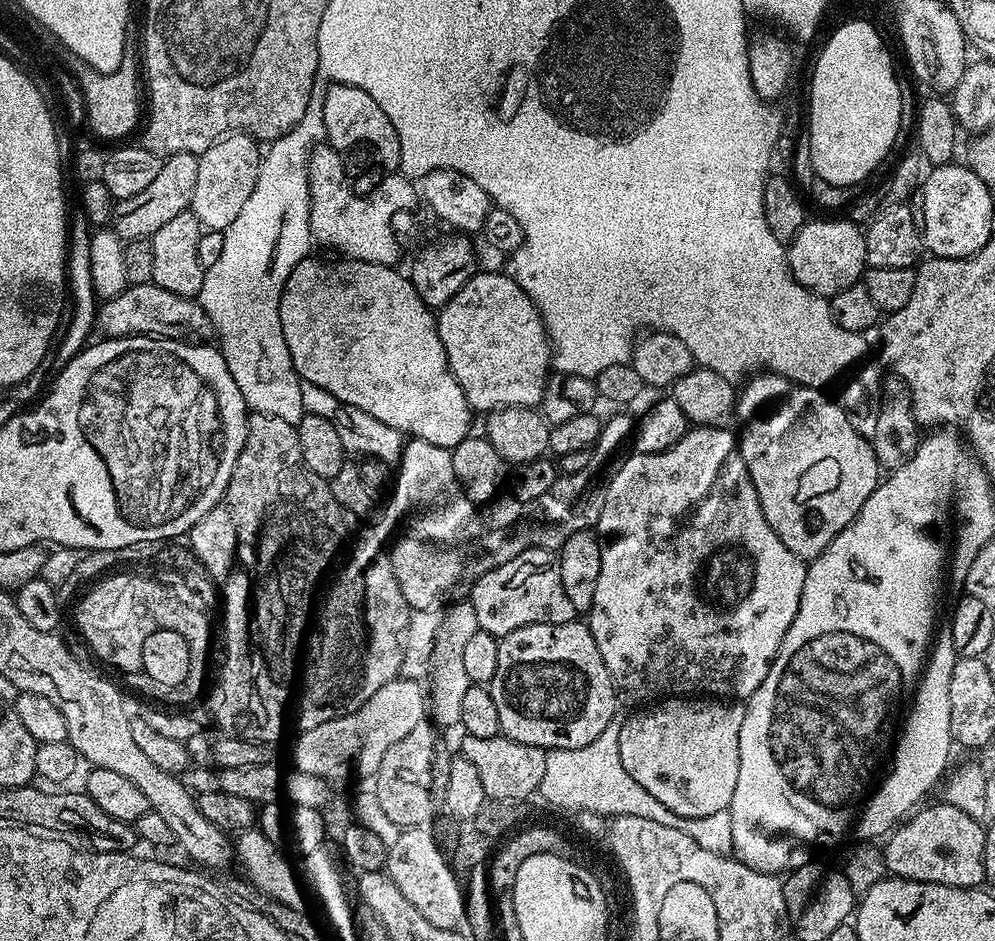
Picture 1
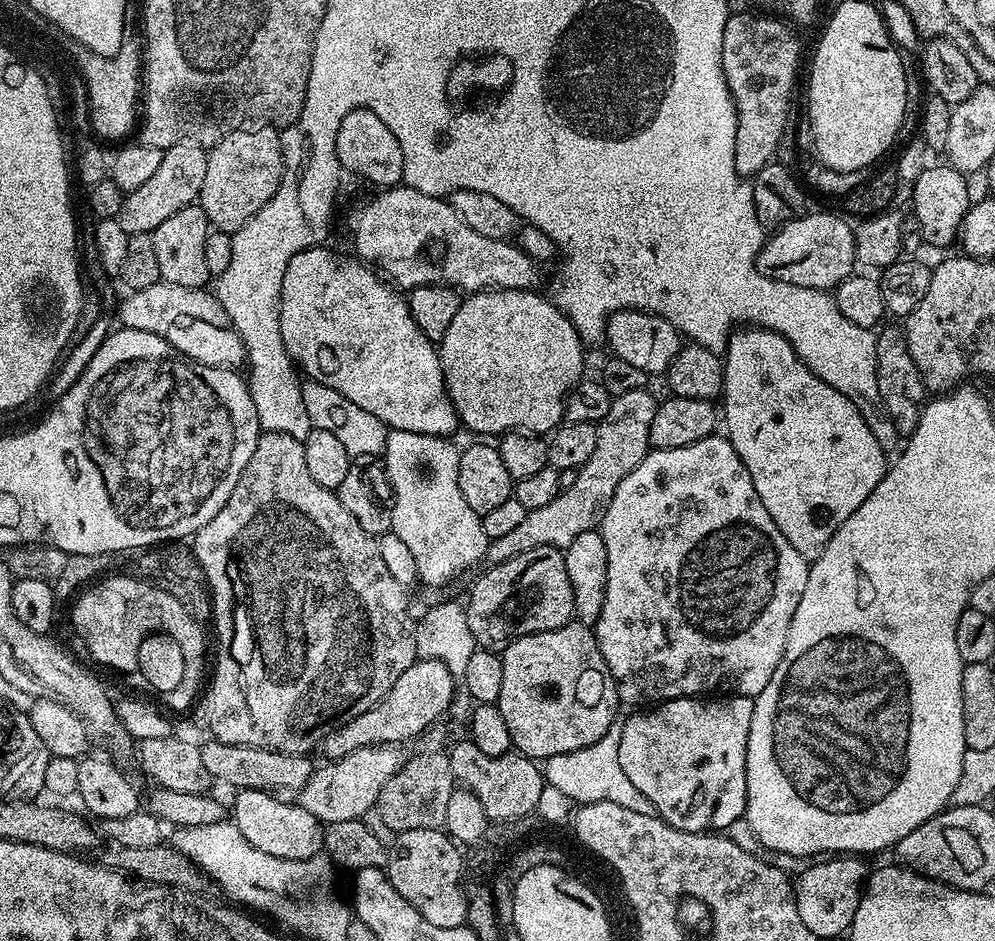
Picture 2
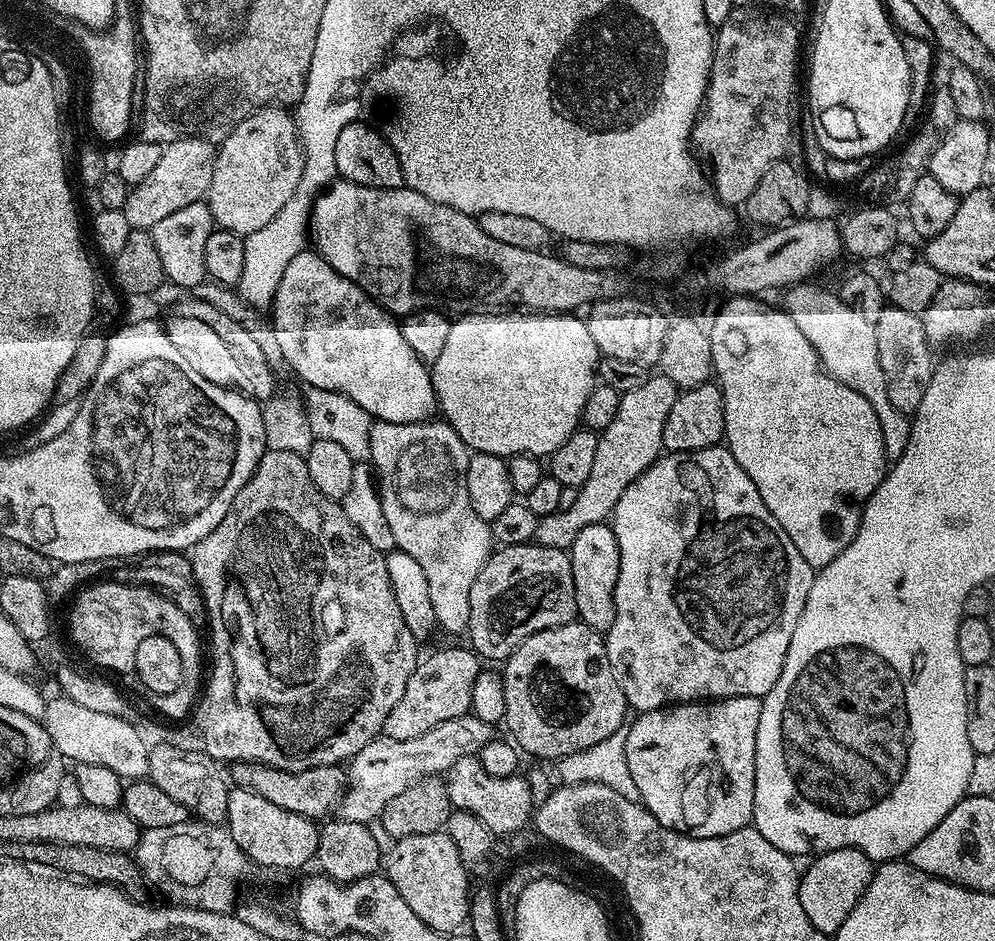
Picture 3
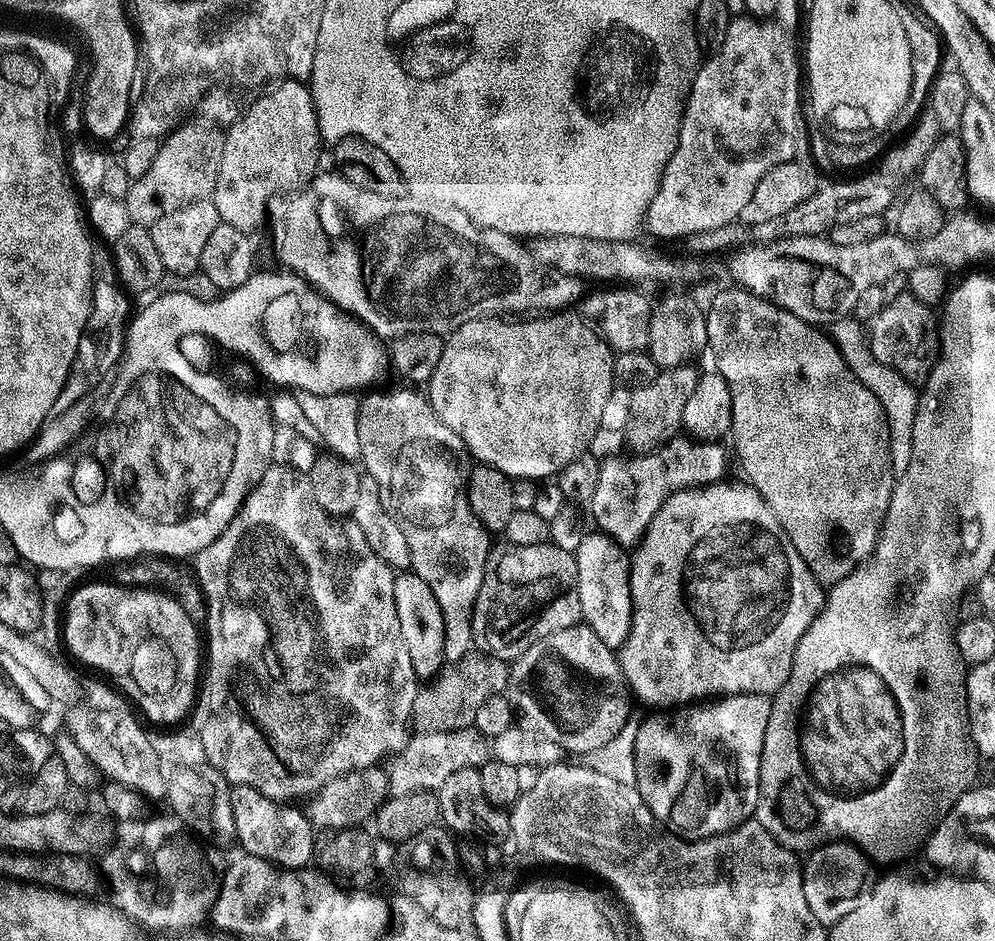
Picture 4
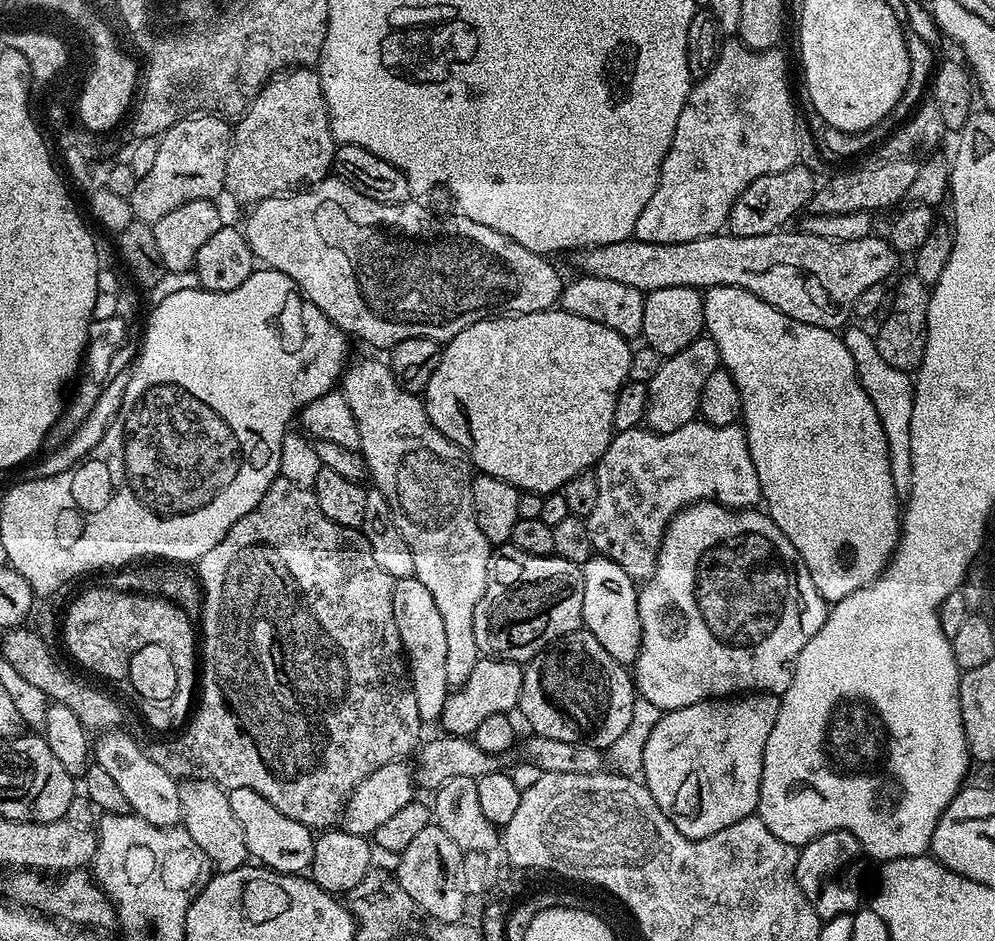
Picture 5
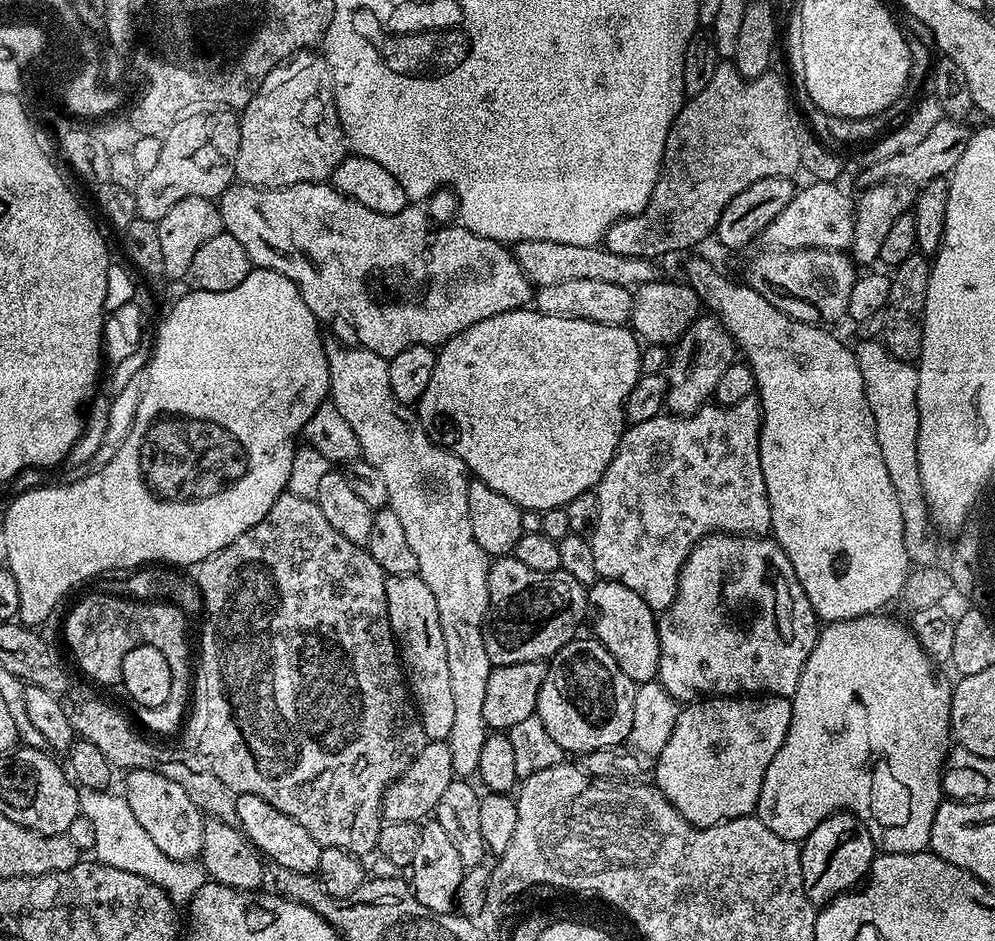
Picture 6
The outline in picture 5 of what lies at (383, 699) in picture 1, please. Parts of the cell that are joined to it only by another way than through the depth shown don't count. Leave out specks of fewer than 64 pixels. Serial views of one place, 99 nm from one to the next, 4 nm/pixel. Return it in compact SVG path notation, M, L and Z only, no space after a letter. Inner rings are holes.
M482 658L474 666L470 678L455 690L449 691L448 701L438 724L449 736L471 737L478 730L478 725L490 718L490 714L508 714L519 705L522 694L524 669L515 660L498 660Z

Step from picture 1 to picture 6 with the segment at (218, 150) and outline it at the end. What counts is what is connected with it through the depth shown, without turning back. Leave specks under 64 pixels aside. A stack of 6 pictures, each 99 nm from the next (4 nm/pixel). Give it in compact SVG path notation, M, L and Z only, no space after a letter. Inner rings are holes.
M319 51L295 52L293 56L289 56L287 60L282 61L274 70L270 70L270 74L266 74L266 78L260 89L254 94L254 98L250 98L248 105L239 113L238 119L240 121L240 141L238 142L238 158L236 159L236 180L241 184L249 184L255 188L285 188L295 184L324 182L331 177L333 170L338 166L338 162L342 162L346 155L344 128L340 125L338 110L334 102L330 66Z

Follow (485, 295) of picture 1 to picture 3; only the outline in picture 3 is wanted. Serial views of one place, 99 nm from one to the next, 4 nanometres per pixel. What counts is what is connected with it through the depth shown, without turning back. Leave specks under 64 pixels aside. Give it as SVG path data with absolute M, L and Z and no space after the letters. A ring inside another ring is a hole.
M464 314L452 320L446 346L430 366L438 412L472 452L547 458L581 427L586 398L598 383L602 357L579 315L500 315L504 314Z

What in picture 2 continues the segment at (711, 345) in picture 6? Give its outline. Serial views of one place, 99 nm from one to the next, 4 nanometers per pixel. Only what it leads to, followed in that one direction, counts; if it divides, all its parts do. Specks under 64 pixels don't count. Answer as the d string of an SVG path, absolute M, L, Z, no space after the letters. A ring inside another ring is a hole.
M647 387L630 390L630 394L612 397L612 405L606 418L596 425L598 442L594 446L594 454L590 454L590 462L576 469L577 478L569 489L561 491L552 502L538 509L529 511L522 518L521 525L511 534L491 541L486 557L489 565L501 564L510 558L518 558L518 554L526 554L535 548L550 546L566 549L578 534L599 529L602 518L610 506L610 498L614 498L614 490L618 490L618 482L642 462L642 458L650 451L648 435L650 422L654 422L657 397L648 393Z

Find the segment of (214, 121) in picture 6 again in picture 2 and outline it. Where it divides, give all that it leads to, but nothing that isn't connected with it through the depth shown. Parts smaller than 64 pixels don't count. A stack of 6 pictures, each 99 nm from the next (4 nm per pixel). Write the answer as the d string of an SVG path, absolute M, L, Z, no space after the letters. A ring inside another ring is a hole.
M179 144L173 148L164 149L162 166L138 190L127 193L124 205L118 217L122 230L128 233L153 232L166 218L178 214L186 206L197 203L200 199L202 182L206 179L206 162L208 152L199 144Z

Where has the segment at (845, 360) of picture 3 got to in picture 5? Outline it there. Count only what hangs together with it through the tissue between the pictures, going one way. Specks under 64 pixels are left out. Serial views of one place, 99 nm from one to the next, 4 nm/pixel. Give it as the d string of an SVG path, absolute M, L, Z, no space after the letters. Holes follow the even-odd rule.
M864 328L843 329L844 345L850 350L850 358L854 358L854 366L870 402L874 402L874 410L878 410L878 418L882 422L882 430L886 434L888 453L890 454L890 478L894 478L897 497L907 497L912 481L912 463L910 462L910 418L914 410L912 394L914 380L909 373L898 370L878 354L873 333Z

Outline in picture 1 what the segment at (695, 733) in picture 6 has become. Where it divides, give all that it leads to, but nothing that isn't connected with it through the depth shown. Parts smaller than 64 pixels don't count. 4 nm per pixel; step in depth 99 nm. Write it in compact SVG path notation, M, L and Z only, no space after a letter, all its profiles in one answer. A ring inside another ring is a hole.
M664 698L651 706L644 706L641 712L636 712L620 726L618 738L618 754L622 758L622 766L638 786L643 786L648 793L654 794L666 810L674 810L682 818L706 818L706 814L718 814L718 810L728 810L730 802L734 798L734 786L738 783L738 730L742 730L742 718L744 717L744 704L740 702L725 702L720 698Z

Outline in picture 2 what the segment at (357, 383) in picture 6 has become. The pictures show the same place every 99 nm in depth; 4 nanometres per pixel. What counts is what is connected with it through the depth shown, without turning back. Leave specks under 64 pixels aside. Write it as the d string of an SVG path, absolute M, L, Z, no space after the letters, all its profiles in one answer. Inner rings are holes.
M392 430L382 453L392 487L391 531L414 554L417 577L434 588L483 561L490 543L486 530L482 530L482 517L462 498L462 486L458 486L461 449L452 442L443 436Z

